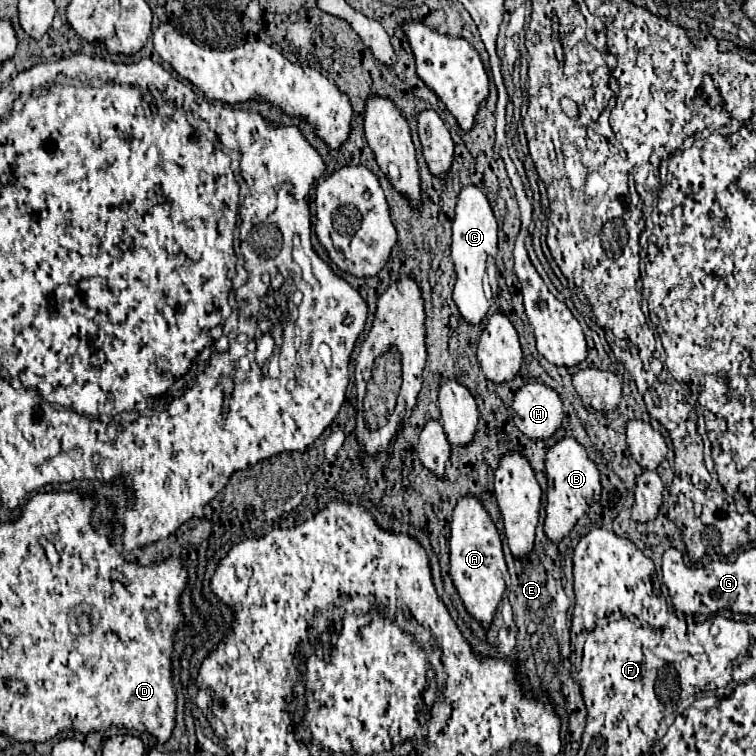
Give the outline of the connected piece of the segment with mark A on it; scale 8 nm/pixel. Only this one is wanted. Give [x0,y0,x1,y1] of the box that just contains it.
[449,495,507,625]

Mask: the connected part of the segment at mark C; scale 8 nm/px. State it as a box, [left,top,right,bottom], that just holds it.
[451,185,497,323]

